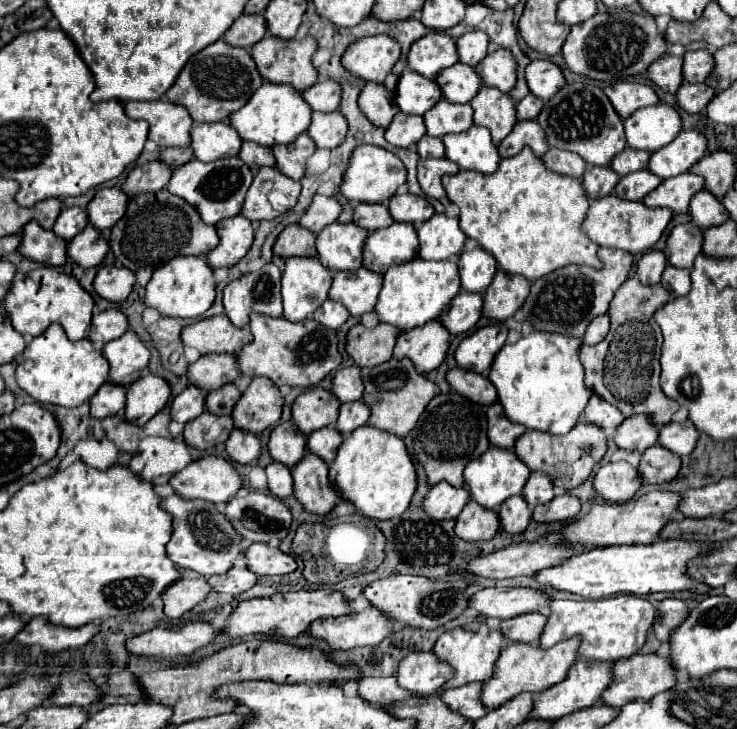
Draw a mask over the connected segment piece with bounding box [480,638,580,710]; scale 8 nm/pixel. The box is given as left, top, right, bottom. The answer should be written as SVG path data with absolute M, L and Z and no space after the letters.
M570 638L564 642L554 644L548 650L542 650L538 646L532 644L522 644L522 642L510 642L506 648L502 648L496 664L494 664L494 676L488 678L486 682L482 682L482 704L488 710L494 710L498 706L502 706L506 700L518 696L520 692L540 692L546 690L550 686L554 686L556 682L562 682L568 674L568 668L574 664L576 656L578 656L578 642L580 638Z

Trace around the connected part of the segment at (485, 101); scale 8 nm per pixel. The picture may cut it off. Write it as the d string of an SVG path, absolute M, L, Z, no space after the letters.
M482 86L470 104L474 108L474 124L488 128L496 144L500 144L512 132L518 120L514 110L516 102L508 92L504 94L498 88Z

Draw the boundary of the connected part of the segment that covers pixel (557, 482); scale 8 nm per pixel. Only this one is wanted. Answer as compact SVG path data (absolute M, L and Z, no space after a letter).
M580 420L570 434L554 436L554 434L528 430L514 444L514 452L518 454L518 458L522 458L522 462L526 462L526 466L530 466L530 470L534 468L550 474L554 486L560 486L564 490L572 490L582 482L586 482L594 466L598 466L598 462L604 458L606 450L608 450L608 440L602 428L584 424L584 420Z

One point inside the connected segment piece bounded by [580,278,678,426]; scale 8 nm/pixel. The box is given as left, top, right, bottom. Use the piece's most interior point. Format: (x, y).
(624, 369)

